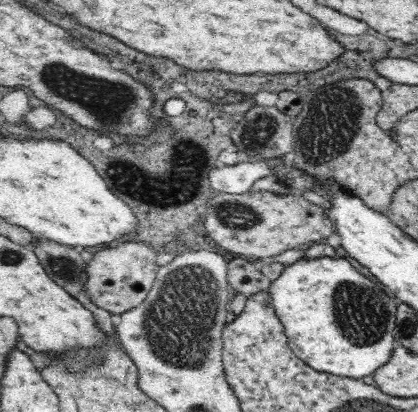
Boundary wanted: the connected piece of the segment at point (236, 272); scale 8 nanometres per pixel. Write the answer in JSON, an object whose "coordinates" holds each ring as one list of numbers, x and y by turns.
{"coordinates":[[242,257,228,258,227,281,233,290,247,298,265,292,272,283,262,274,258,265]]}

